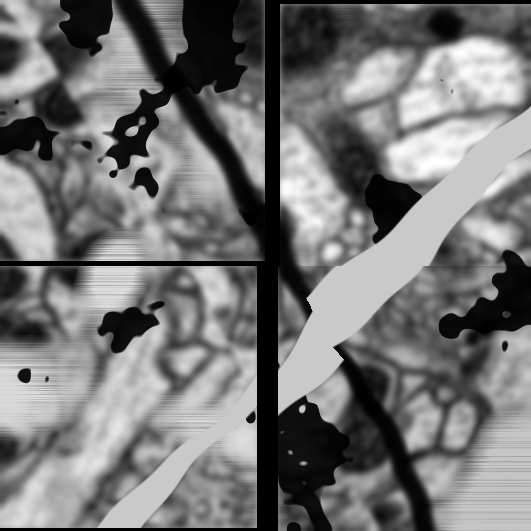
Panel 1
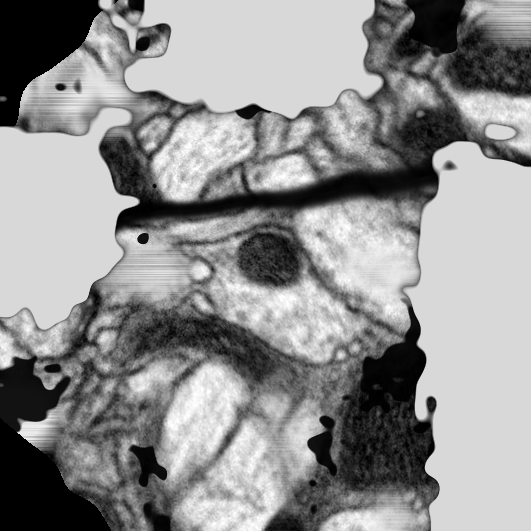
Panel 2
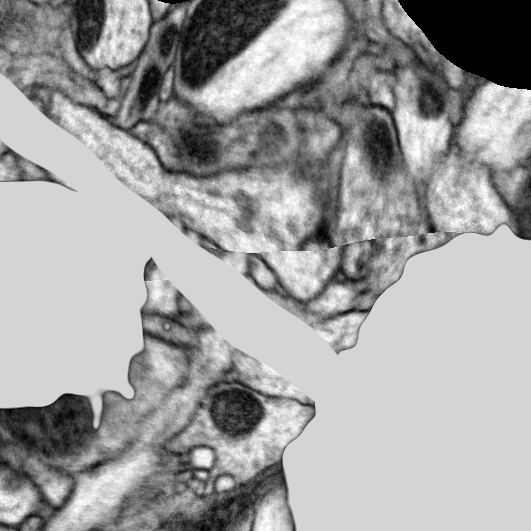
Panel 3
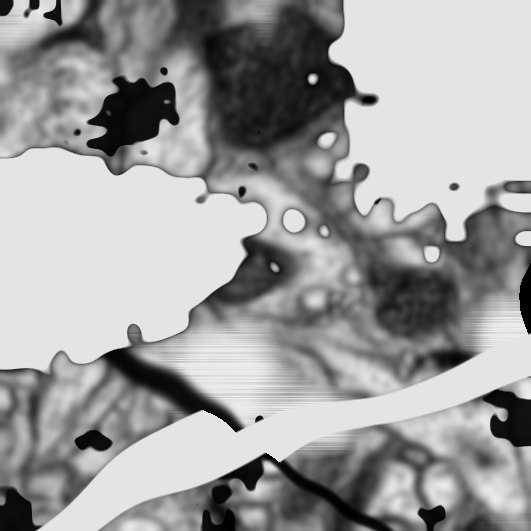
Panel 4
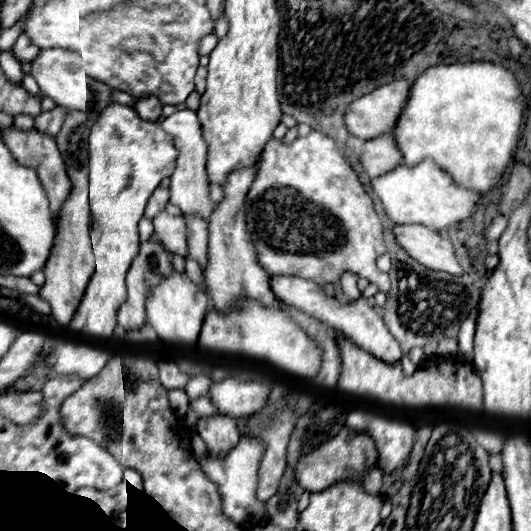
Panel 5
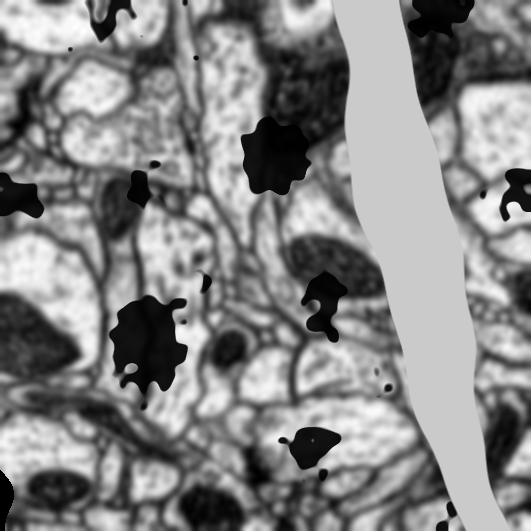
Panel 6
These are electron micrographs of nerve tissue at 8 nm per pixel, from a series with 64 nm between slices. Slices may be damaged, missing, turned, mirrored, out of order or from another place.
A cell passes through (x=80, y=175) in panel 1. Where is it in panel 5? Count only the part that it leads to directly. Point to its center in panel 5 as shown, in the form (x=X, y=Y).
(x=47, y=123)

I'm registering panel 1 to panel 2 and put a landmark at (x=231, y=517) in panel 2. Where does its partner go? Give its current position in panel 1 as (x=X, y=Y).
(x=475, y=68)

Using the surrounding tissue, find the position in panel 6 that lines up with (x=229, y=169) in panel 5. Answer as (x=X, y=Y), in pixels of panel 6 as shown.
(x=256, y=239)

